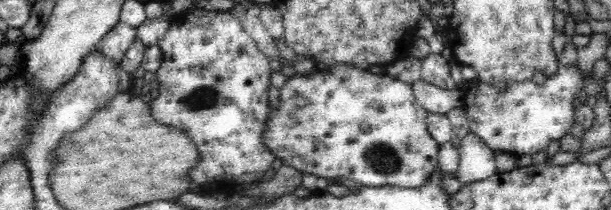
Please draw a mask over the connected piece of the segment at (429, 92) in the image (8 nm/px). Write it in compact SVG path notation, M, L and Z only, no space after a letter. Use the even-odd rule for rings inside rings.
M414 81L412 89L417 102L429 113L449 113L455 107L463 106L462 91L460 88L441 89L427 81Z

